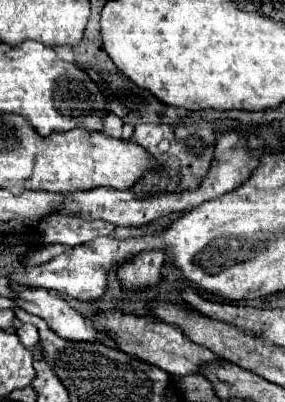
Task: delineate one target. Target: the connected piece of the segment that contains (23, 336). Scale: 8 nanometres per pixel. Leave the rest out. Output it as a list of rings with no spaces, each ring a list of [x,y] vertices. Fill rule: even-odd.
[[[29,323],[21,325],[17,329],[17,335],[19,335],[19,339],[21,339],[21,343],[25,347],[33,347],[33,345],[39,343],[39,333],[37,333],[37,327],[35,325],[29,325]]]

